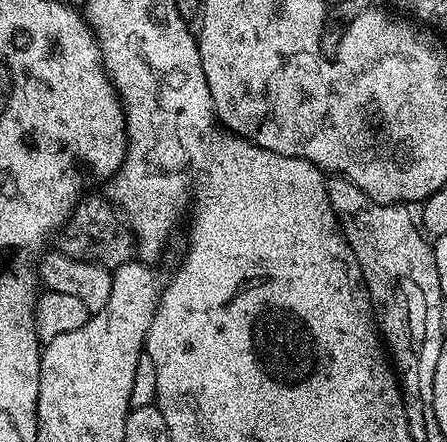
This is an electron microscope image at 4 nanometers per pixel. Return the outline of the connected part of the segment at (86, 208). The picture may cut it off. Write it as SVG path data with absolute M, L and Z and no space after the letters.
M83 196L75 206L74 212L65 226L66 238L60 245L60 251L72 259L103 265L106 269L113 271L120 268L121 265L135 260L134 231L130 228L129 220L117 204L111 203L109 200L106 202L102 197L90 196Z

